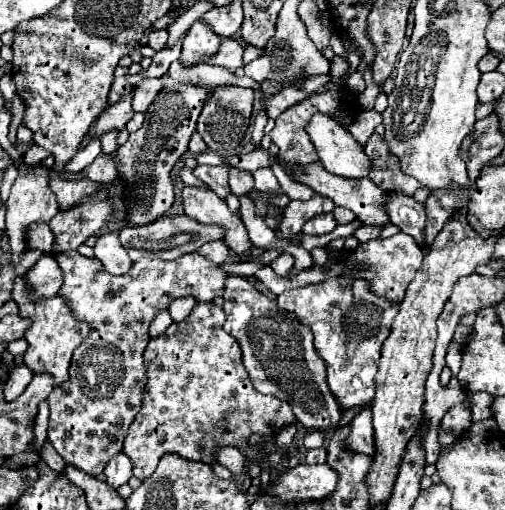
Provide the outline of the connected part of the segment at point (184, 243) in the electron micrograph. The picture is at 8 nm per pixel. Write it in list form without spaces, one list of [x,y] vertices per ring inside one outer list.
[[[163,215],[155,223],[125,227],[119,231],[119,241],[127,249],[127,253],[133,261],[137,261],[145,255],[153,255],[159,259],[177,259],[185,253],[197,251],[201,245],[205,245],[209,241],[215,241],[221,237],[223,237],[223,229],[219,229],[217,225],[199,225],[197,221],[193,221],[187,215]]]

